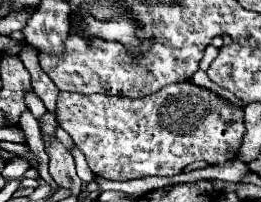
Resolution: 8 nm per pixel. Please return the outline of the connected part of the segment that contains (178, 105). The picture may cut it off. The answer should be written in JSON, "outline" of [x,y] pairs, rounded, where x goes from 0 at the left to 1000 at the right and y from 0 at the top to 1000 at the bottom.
{"outline":[[[720,401],[659,411],[544,490],[230,460],[215,599],[314,738],[360,866],[490,896],[567,866],[674,866],[743,797],[851,817],[904,787],[935,668],[935,550],[835,510],[797,441]]]}

